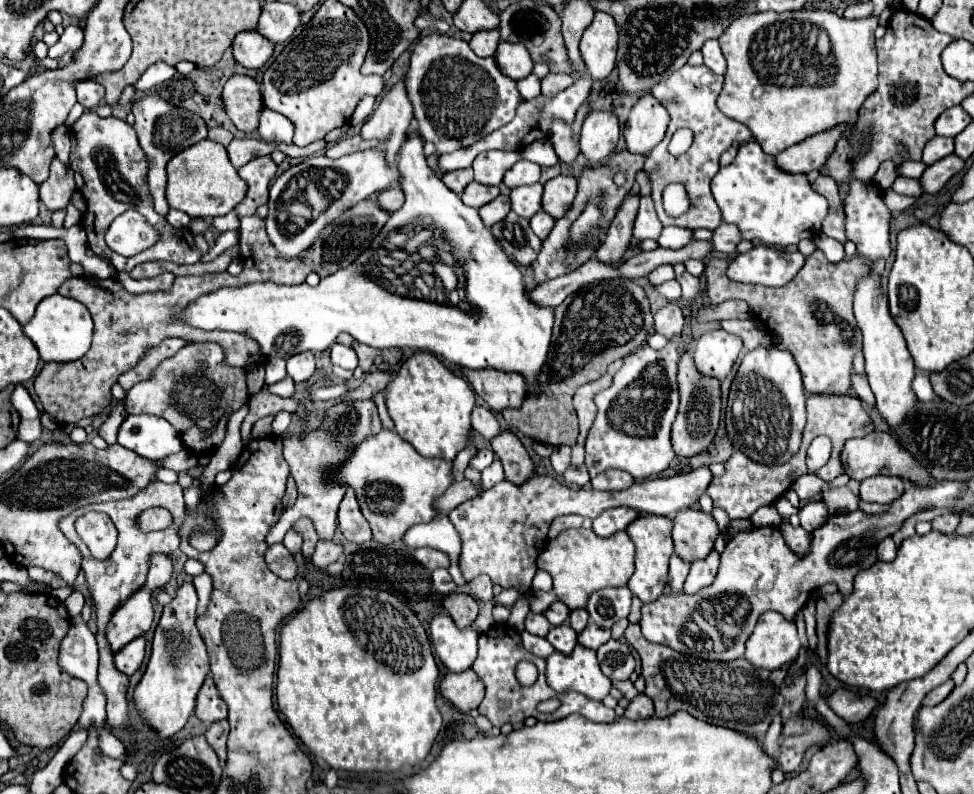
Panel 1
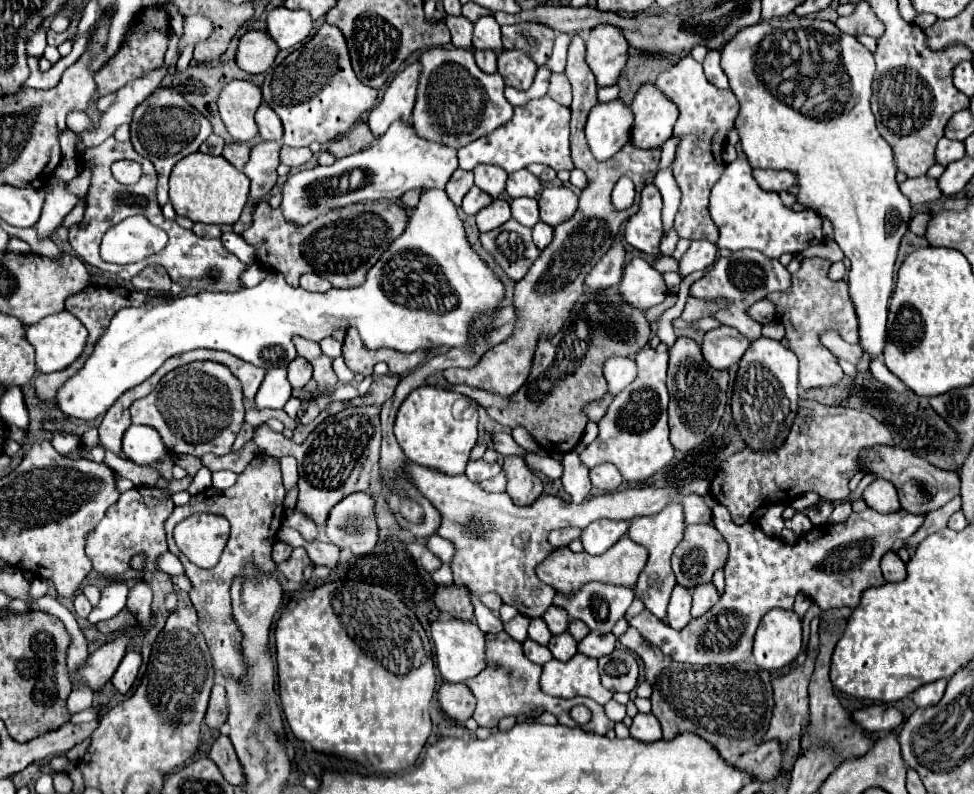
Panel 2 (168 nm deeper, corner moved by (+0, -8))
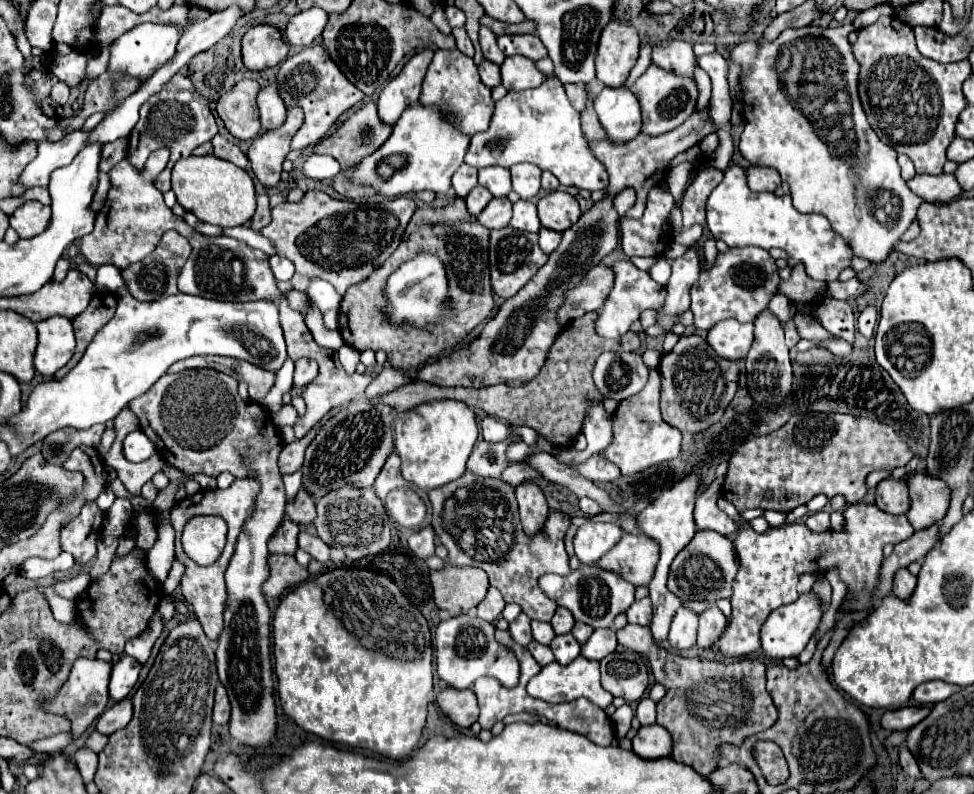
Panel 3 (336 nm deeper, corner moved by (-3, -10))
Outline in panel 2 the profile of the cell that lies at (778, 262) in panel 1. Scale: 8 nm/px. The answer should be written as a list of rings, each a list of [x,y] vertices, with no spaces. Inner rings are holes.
[[[739,250],[739,252],[733,252],[729,258],[717,258],[711,270],[691,286],[691,296],[699,300],[709,300],[709,302],[719,298],[727,300],[727,306],[719,308],[711,316],[725,326],[737,328],[749,340],[755,340],[761,336],[761,324],[749,316],[749,308],[755,302],[763,300],[767,294],[783,292],[789,286],[791,286],[791,274],[787,272],[785,266],[781,266],[779,260],[767,258],[755,250]]]

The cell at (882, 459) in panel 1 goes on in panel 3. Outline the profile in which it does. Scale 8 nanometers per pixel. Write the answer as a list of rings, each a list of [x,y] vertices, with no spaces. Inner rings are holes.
[[[910,472],[904,476],[910,490],[908,520],[916,530],[928,528],[946,516],[950,504],[950,488],[926,472]]]

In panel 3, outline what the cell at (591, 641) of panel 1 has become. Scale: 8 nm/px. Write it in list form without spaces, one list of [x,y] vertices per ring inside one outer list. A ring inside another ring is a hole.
[[[612,628],[608,630],[594,630],[594,634],[588,638],[586,644],[582,644],[582,656],[588,660],[602,660],[604,656],[612,654],[616,650],[616,632]]]

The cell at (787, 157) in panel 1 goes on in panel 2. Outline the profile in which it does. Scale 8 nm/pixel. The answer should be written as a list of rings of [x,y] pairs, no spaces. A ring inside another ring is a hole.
[[[753,170],[753,178],[757,184],[767,192],[783,192],[795,186],[793,172],[779,172],[779,170]]]

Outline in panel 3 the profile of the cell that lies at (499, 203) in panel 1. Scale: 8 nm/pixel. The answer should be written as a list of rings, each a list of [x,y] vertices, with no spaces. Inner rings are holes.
[[[492,198],[486,210],[478,216],[478,222],[488,230],[506,228],[512,218],[512,202],[508,198]]]

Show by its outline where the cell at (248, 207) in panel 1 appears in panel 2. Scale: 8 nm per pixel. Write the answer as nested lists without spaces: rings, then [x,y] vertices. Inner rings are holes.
[[[259,142],[251,148],[251,156],[243,168],[247,178],[251,180],[251,200],[259,202],[277,182],[277,166],[279,166],[281,142]]]

